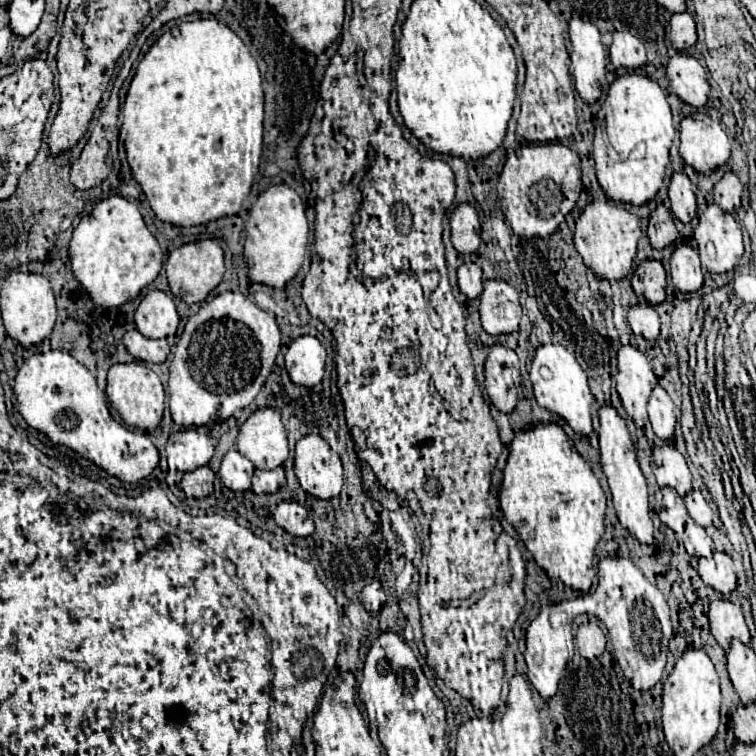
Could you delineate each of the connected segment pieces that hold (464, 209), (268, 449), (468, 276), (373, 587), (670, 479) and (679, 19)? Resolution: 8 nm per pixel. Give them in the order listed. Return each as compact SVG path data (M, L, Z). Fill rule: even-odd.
M460 204L450 216L450 226L454 248L462 256L474 254L480 246L480 218L474 206Z
M272 408L254 412L240 428L236 448L258 470L272 470L288 458L288 440L280 414Z
M466 260L458 268L458 288L468 300L476 300L482 294L482 270L478 264Z
M380 582L368 584L368 586L362 590L360 600L362 600L364 608L366 608L370 614L378 614L380 608L382 608L382 600L384 600L384 592L382 592Z
M662 446L652 452L652 468L654 476L658 480L658 486L670 486L674 488L682 498L692 490L692 474L686 466L684 456L672 448L672 446Z
M688 12L674 14L670 18L670 42L678 52L684 52L696 44L696 22Z

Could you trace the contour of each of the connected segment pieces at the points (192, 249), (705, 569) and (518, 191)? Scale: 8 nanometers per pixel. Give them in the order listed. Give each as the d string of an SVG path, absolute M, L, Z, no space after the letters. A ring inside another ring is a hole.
M200 240L194 244L184 244L168 254L166 276L168 276L170 292L178 300L184 300L186 304L202 302L220 284L224 276L224 252L214 240Z
M714 552L712 560L700 558L698 572L700 572L702 580L720 594L730 594L736 590L734 564L724 552Z
M534 144L508 156L498 180L498 198L506 202L504 216L512 226L512 232L520 238L548 238L564 222L564 216L574 208L580 194L580 156L564 144Z

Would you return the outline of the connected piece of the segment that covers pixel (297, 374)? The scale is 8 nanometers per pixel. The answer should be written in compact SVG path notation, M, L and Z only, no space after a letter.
M314 336L296 338L286 352L290 380L300 386L316 386L324 376L326 350Z

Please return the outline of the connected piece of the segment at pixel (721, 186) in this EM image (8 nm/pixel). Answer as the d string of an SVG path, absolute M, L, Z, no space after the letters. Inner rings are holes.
M726 172L722 180L714 186L714 202L724 210L724 212L734 212L740 206L744 186L738 180L734 172Z

